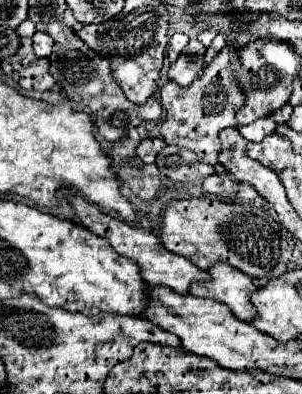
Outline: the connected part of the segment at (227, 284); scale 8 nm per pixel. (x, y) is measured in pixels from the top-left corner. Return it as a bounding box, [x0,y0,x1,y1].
[191,263,257,321]

